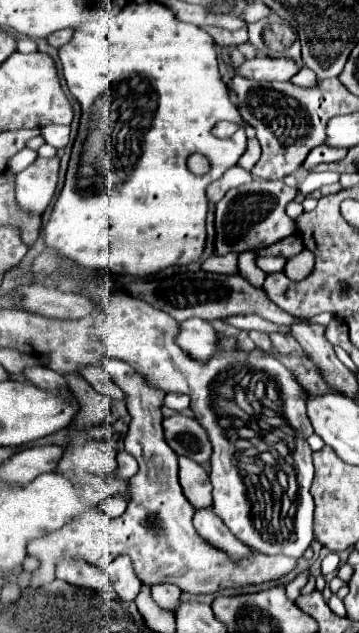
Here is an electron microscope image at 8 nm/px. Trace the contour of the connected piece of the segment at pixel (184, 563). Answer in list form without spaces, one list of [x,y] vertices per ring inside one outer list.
[[[104,358],[102,368],[130,394],[126,400],[128,412],[132,416],[130,430],[124,438],[126,452],[132,454],[138,462],[138,472],[128,480],[131,500],[126,512],[120,518],[108,518],[98,506],[86,508],[80,516],[72,522],[54,530],[46,536],[34,538],[28,542],[26,550],[32,556],[38,556],[40,568],[32,576],[32,586],[42,586],[54,580],[54,566],[58,558],[76,556],[90,564],[100,566],[104,572],[106,566],[118,556],[128,554],[132,558],[134,570],[140,580],[146,584],[154,582],[172,582],[180,586],[180,590],[188,590],[194,594],[216,592],[218,588],[226,586],[242,586],[242,584],[260,584],[266,580],[278,580],[286,572],[296,566],[294,558],[286,556],[250,556],[240,560],[238,564],[232,562],[220,550],[214,550],[206,544],[192,526],[194,508],[186,502],[182,488],[178,484],[178,456],[174,450],[164,442],[162,434],[162,398],[160,390],[154,390],[142,382],[142,376],[130,370],[126,362],[116,358]]]

